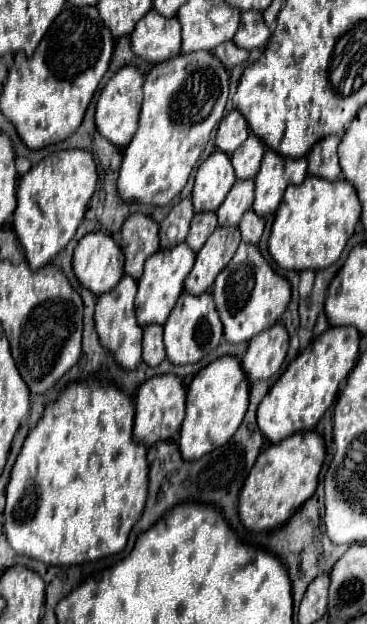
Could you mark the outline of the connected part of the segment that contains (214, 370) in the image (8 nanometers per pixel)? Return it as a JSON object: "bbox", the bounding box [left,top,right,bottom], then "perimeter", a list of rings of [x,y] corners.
{"bbox":[179,356,249,460],"perimeter":[[[223,356],[201,368],[187,390],[187,414],[179,432],[179,452],[183,460],[199,460],[227,444],[247,412],[247,398],[249,382],[235,356]]]}

